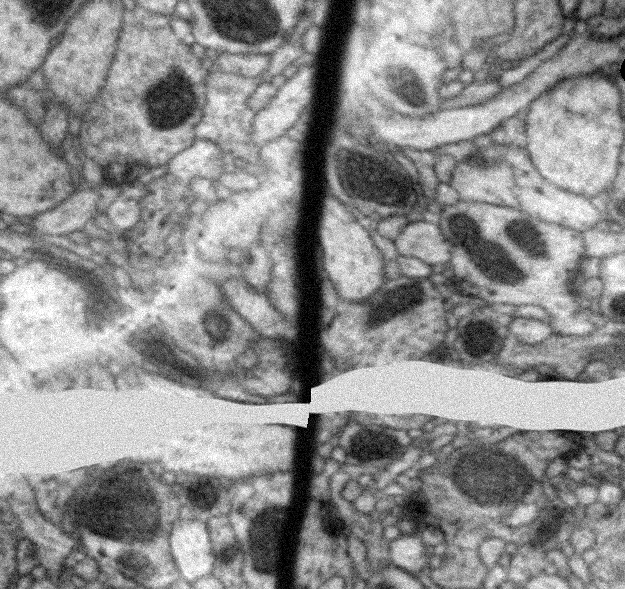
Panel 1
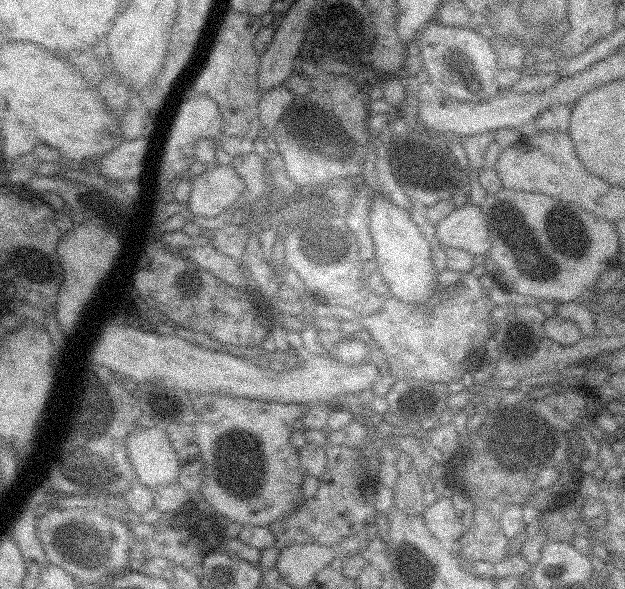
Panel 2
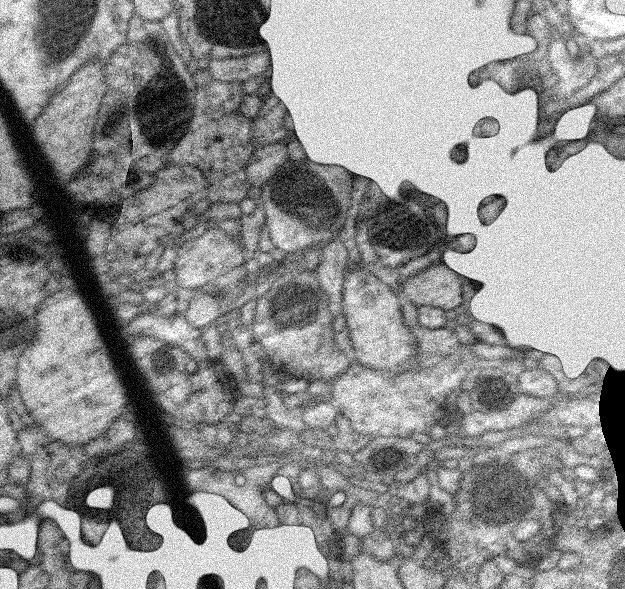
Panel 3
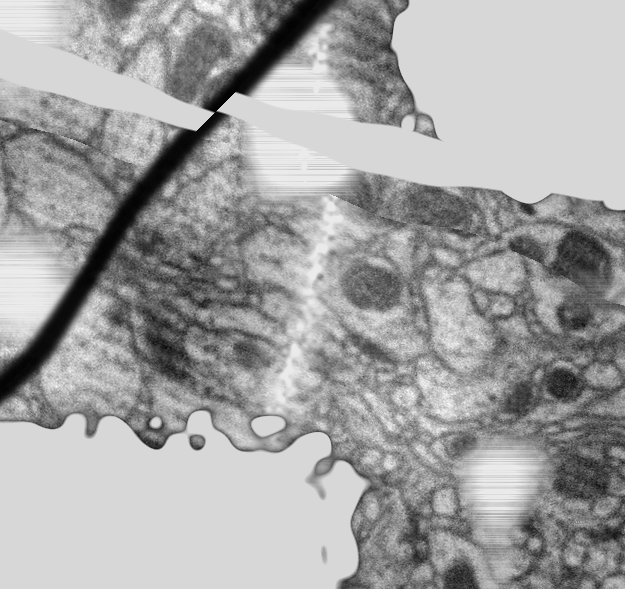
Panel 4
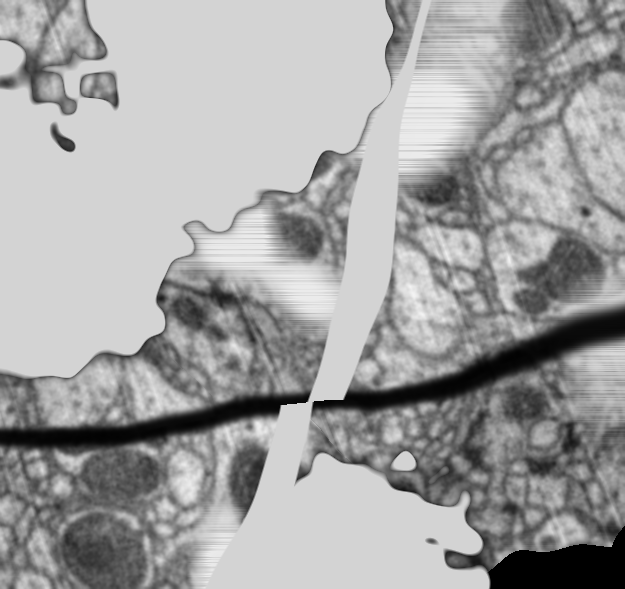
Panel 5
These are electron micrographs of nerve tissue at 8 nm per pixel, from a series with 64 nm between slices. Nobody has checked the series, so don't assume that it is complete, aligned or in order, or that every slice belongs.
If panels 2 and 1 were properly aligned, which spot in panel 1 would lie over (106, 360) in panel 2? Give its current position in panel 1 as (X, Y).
(152, 457)

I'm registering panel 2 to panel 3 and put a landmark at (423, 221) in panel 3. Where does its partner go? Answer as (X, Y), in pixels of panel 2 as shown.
(447, 163)

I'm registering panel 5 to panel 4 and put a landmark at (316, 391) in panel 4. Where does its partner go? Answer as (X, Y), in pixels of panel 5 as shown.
(247, 366)

